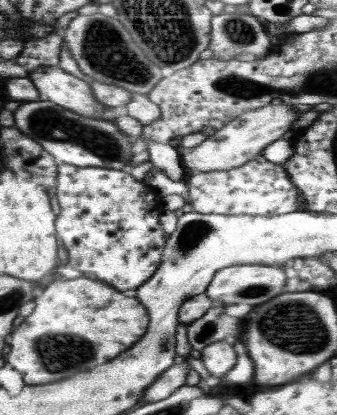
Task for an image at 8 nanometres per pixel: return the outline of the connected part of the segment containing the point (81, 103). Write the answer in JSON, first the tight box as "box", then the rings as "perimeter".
{"box":[27,67,127,122],"perimeter":[[[40,67],[36,71],[32,71],[27,76],[39,94],[46,95],[48,101],[56,103],[63,108],[71,109],[84,117],[92,117],[92,119],[102,119],[102,121],[114,122],[127,111],[126,106],[108,107],[96,101],[90,85],[86,81],[81,81],[76,76],[59,69],[59,67]]]}

